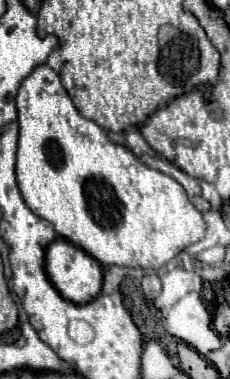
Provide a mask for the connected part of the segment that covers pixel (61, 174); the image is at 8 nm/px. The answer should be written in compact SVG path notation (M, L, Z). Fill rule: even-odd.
M41 64L41 66L37 66L25 80L23 80L23 84L21 84L21 88L19 88L19 94L17 94L17 112L19 112L19 126L21 126L21 130L19 130L19 150L17 150L17 184L19 184L19 190L21 190L21 196L23 196L23 200L25 200L25 204L37 214L37 216L41 216L41 218L45 218L47 222L51 222L53 224L53 228L55 228L55 232L59 234L59 236L63 236L63 238L67 238L69 242L73 242L75 246L79 246L81 250L85 250L89 256L93 256L95 260L99 260L103 266L113 266L113 264L117 264L117 266L125 266L129 268L129 273L126 276L131 276L137 280L141 280L146 272L157 272L159 278L161 278L162 286L163 286L163 274L167 274L167 272L171 272L171 270L175 270L175 268L185 268L187 272L195 272L199 278L201 276L195 271L195 261L187 252L187 246L191 246L191 244L195 244L195 242L199 242L203 236L207 233L207 224L204 219L204 215L189 202L189 198L187 198L187 194L185 194L185 190L183 190L183 186L175 180L175 178L171 178L171 176L167 176L167 174L163 174L163 172L159 172L159 170L153 170L153 168L149 168L149 166L145 166L129 148L125 148L125 146L121 146L121 144L115 144L115 142L111 142L109 140L109 136L107 136L107 132L103 130L103 128L99 128L95 122L91 122L91 120L87 120L87 118L83 118L79 112L77 112L77 108L75 108L75 104L73 104L73 100L71 100L71 96L69 96L69 92L65 90L65 86L63 86L63 82L61 82L61 78L59 78L59 74L57 72L53 72L47 64Z

